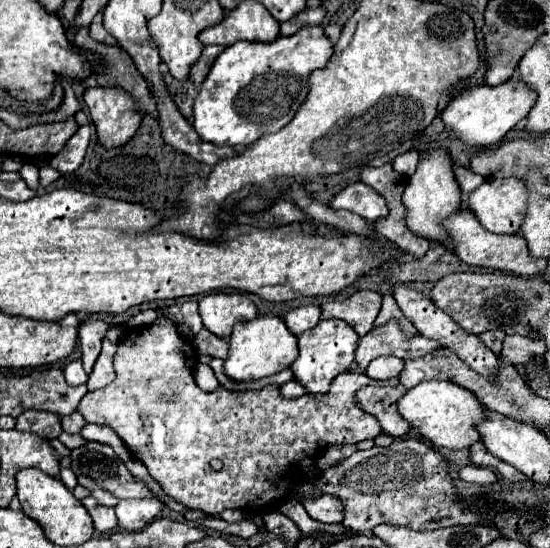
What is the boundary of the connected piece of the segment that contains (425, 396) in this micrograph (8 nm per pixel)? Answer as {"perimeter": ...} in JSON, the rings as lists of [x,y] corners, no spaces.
{"perimeter":[[[427,381],[415,389],[409,389],[407,395],[399,399],[399,413],[439,449],[469,449],[473,443],[481,441],[475,425],[487,417],[485,411],[487,407],[481,405],[475,395],[447,381]]]}

